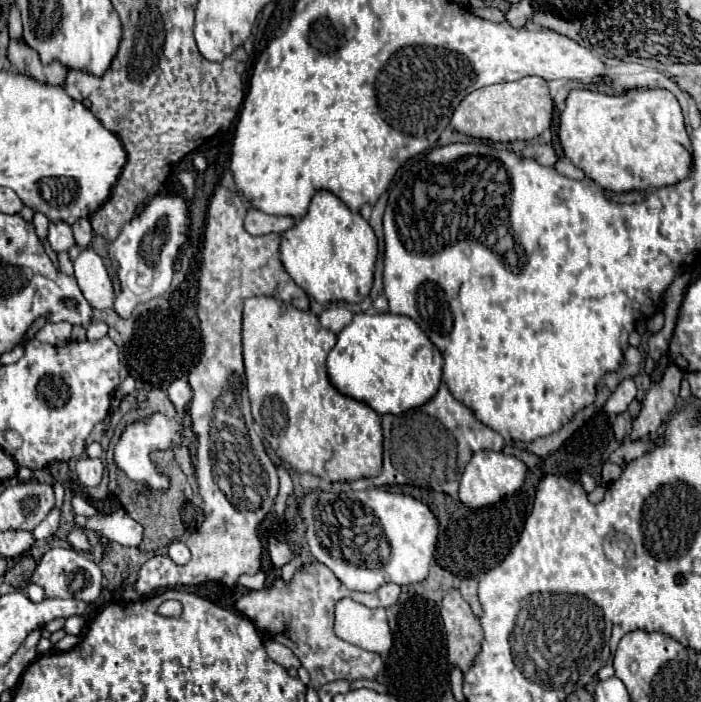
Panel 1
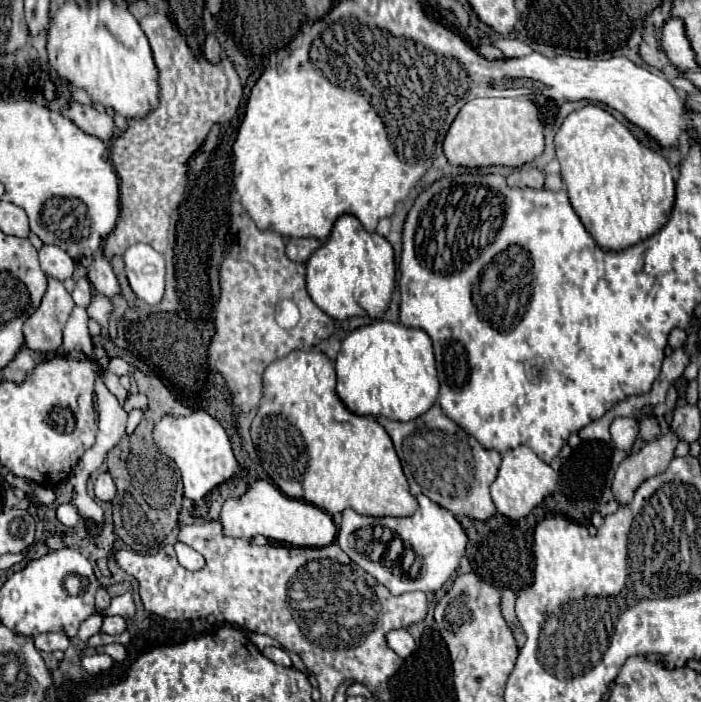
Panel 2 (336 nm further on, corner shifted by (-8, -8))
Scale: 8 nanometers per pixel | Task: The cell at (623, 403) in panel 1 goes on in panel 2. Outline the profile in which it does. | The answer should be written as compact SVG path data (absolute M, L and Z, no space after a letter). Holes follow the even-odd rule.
M634 416L616 418L610 426L611 444L614 448L630 450L638 436L638 422Z

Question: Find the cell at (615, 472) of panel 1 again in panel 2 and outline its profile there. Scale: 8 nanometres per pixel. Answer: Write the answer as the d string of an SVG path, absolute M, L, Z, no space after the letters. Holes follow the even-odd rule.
M670 430L650 442L646 442L638 452L624 458L616 470L612 492L620 504L628 504L638 488L648 476L656 476L664 472L674 458L674 448L678 444L678 436Z

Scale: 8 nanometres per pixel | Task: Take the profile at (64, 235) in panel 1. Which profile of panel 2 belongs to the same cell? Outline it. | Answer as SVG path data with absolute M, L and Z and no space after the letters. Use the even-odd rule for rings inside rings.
M42 246L40 248L40 266L42 270L58 280L66 280L74 272L74 260L58 246Z

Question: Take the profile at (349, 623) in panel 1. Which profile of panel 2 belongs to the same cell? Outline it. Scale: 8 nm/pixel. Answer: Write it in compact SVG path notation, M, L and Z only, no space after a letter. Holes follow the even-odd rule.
M392 630L390 634L386 634L386 644L388 644L390 650L394 650L400 658L410 656L410 652L414 650L414 638L412 638L406 630Z

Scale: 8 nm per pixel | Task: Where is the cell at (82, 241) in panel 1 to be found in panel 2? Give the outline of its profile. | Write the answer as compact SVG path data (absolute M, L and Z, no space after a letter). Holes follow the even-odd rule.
M96 254L92 264L88 266L88 280L100 294L104 294L108 298L114 298L116 294L120 294L120 286L112 272L112 266L102 254Z

